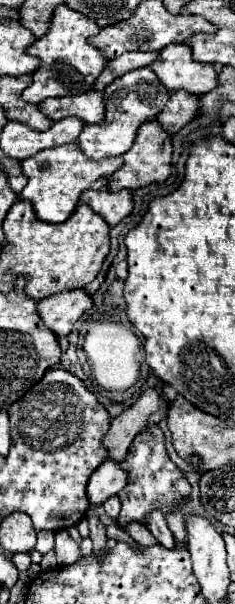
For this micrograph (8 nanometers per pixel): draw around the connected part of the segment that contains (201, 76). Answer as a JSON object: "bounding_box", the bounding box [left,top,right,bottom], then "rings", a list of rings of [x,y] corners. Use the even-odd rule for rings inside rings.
{"bounding_box":[149,44,217,94],"rings":[[[187,44],[167,46],[149,66],[167,90],[185,90],[189,94],[205,94],[217,86],[213,64],[195,62]]]}

